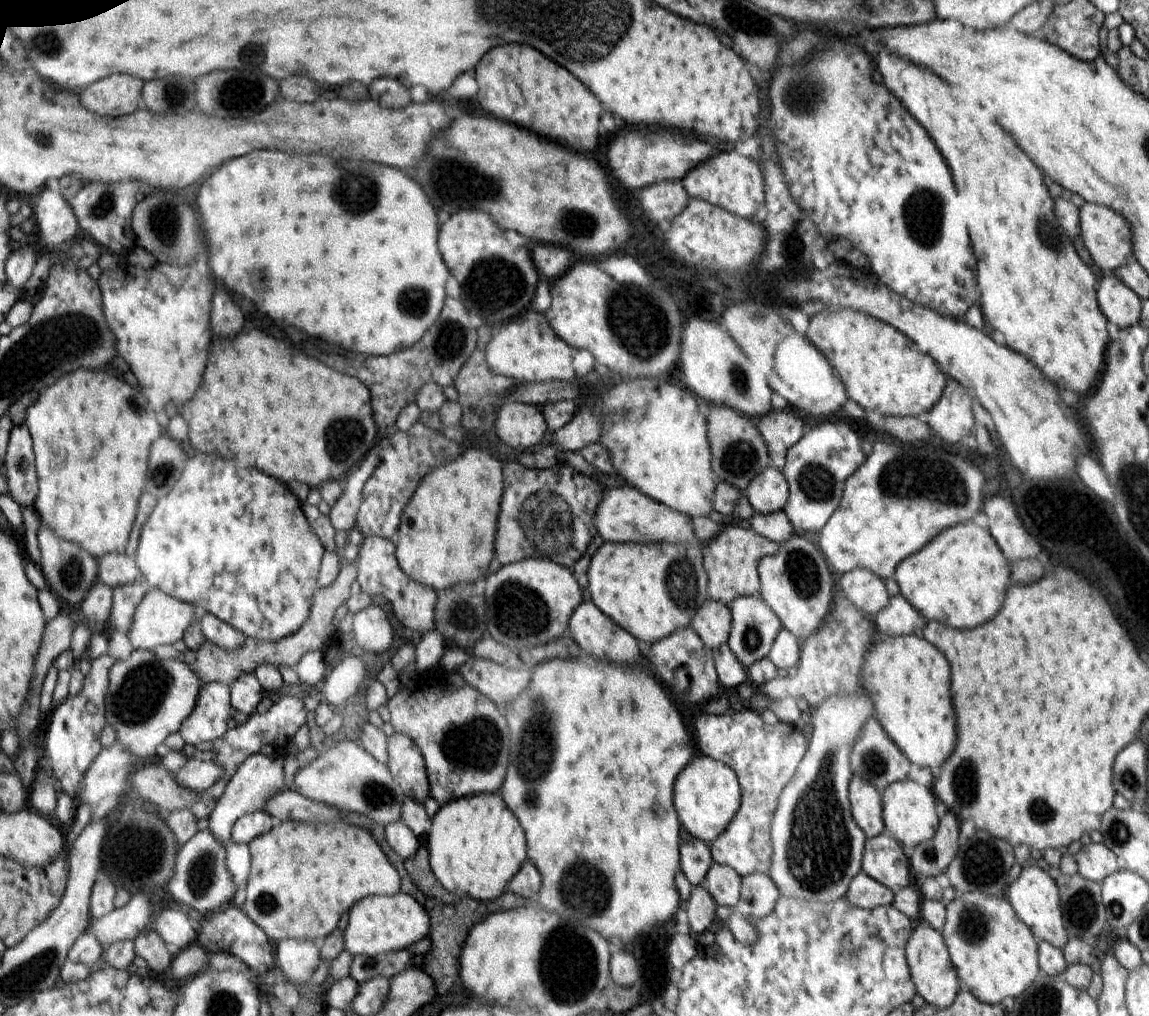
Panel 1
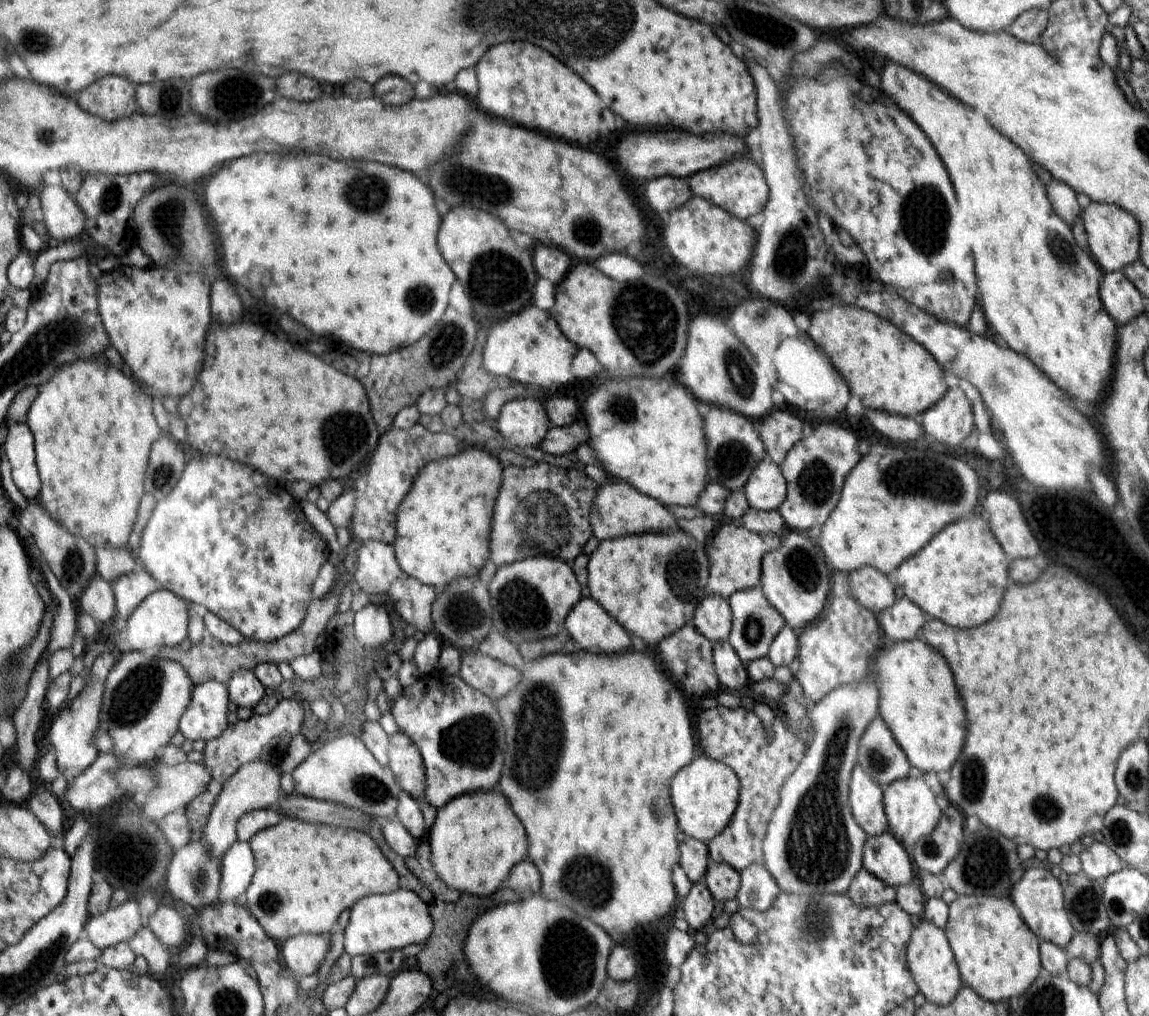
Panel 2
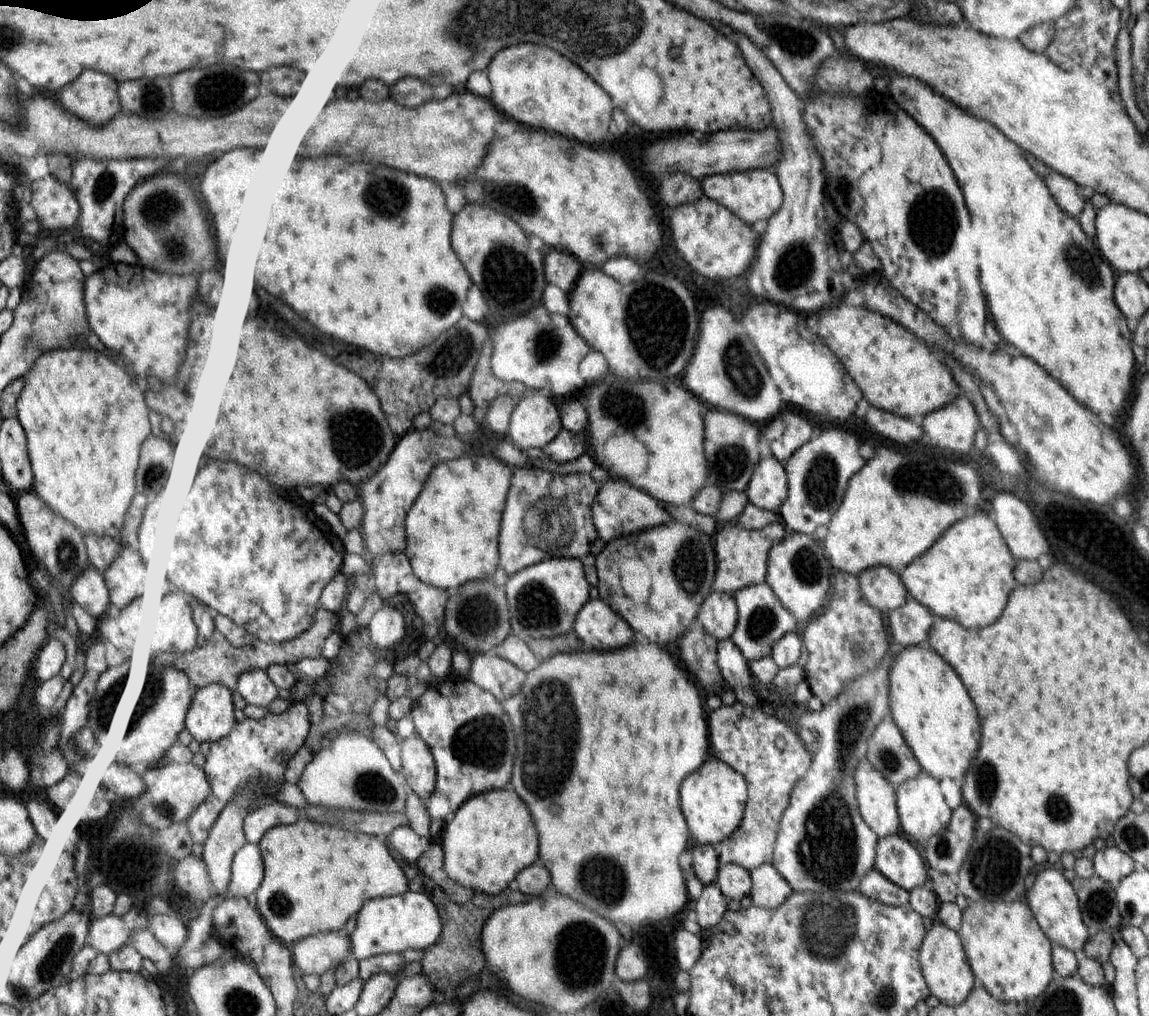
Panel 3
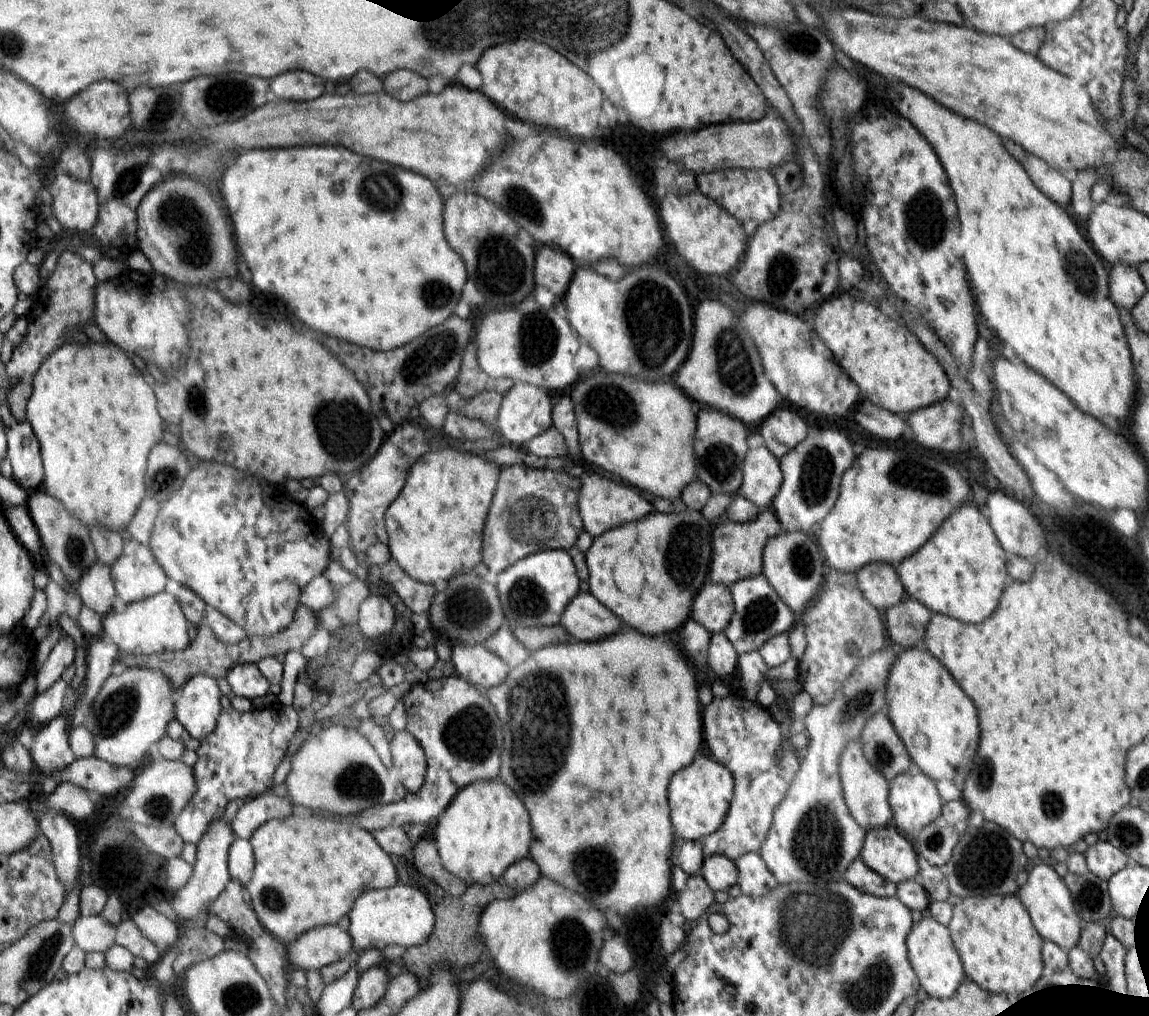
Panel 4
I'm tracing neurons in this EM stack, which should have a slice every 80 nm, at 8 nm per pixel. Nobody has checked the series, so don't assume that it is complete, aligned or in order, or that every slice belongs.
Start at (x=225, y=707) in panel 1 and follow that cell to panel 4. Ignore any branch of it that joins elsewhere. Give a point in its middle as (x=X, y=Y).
(x=199, y=708)

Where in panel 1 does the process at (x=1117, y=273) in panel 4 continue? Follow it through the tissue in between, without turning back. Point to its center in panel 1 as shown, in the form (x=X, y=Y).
(x=1121, y=307)

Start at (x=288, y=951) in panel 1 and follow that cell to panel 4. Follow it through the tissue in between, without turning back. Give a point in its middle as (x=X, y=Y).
(x=319, y=947)

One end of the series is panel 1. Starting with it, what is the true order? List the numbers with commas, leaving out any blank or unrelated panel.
1, 2, 3, 4

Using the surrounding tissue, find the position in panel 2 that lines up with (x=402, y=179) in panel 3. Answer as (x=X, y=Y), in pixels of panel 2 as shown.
(x=390, y=175)

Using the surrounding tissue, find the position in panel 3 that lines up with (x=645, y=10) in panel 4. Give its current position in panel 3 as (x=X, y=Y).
(x=655, y=14)

